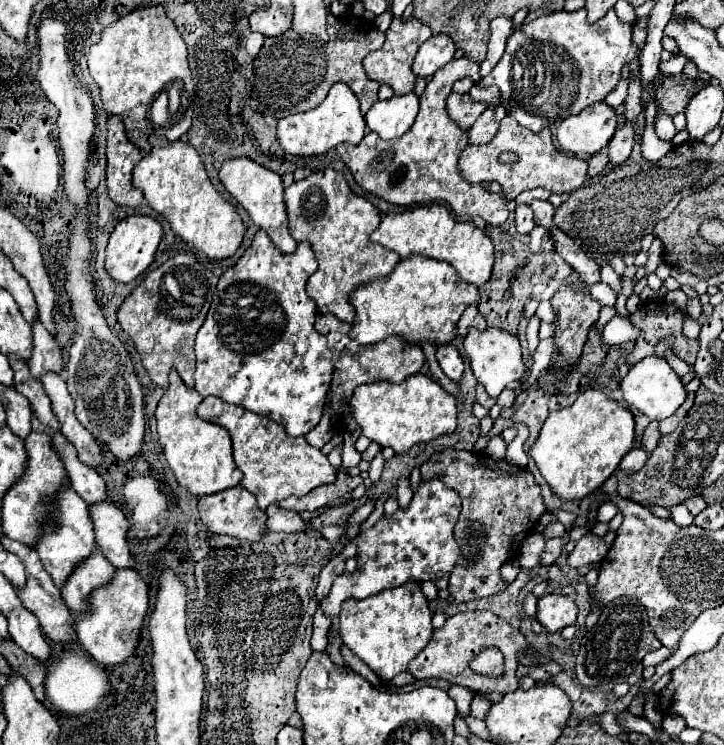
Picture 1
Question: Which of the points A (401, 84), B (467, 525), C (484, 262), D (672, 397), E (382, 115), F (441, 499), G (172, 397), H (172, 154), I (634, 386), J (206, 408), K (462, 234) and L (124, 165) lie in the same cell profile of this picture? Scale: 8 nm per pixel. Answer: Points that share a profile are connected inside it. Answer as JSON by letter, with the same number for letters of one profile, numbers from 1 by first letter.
{"A":1,"B":2,"C":3,"D":4,"E":5,"F":6,"G":7,"H":8,"I":4,"J":9,"K":3,"L":10}

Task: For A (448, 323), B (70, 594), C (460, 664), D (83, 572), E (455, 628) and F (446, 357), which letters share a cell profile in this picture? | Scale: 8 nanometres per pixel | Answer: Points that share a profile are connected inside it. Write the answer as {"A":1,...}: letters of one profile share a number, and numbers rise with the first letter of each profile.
{"A":1,"B":2,"C":3,"D":2,"E":3,"F":4}

